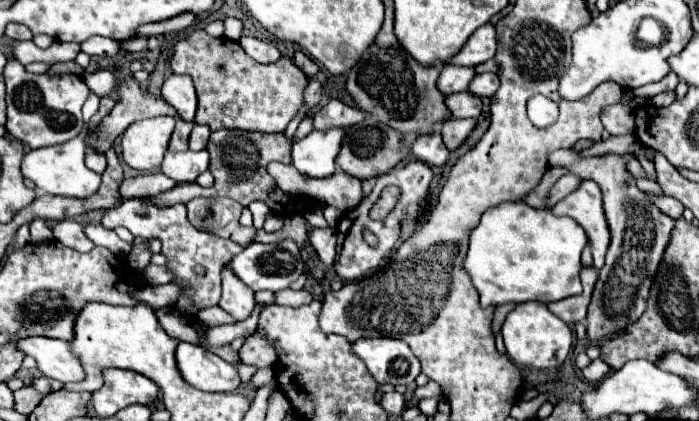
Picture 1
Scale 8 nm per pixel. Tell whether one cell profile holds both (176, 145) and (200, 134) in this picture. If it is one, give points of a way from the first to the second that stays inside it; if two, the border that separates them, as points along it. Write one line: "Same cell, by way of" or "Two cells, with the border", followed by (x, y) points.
Two cells, with the border (189, 150), (189, 137), (191, 131), (193, 130), (193, 127), (196, 124)

